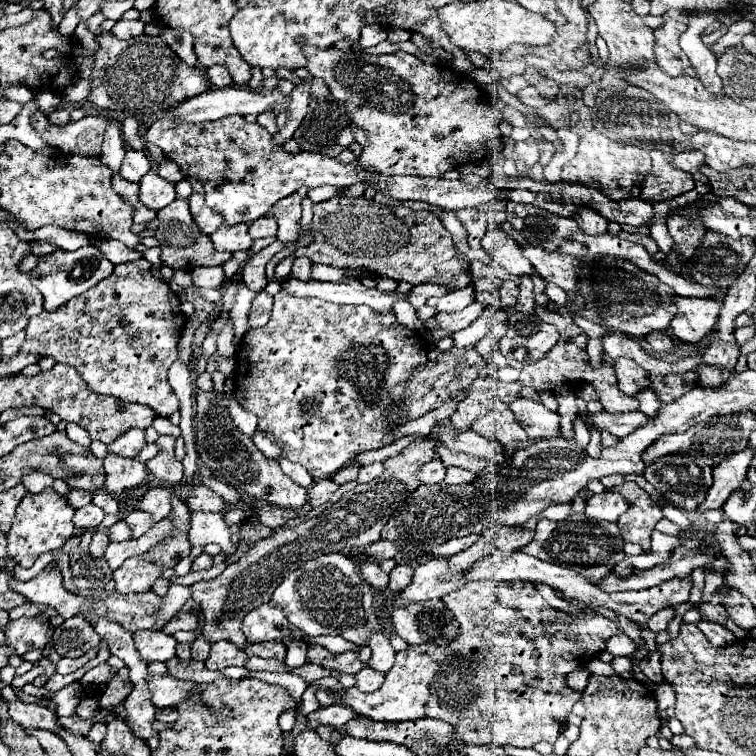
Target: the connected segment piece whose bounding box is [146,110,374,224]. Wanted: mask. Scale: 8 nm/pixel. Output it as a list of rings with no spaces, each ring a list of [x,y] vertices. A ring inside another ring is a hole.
[[[168,110],[148,128],[146,138],[162,148],[166,158],[174,160],[184,176],[194,176],[204,184],[208,208],[220,212],[226,224],[250,224],[266,216],[278,200],[300,186],[316,188],[334,184],[346,188],[364,182],[358,176],[360,172],[374,172],[372,168],[362,168],[358,160],[342,164],[338,158],[312,152],[288,154],[282,146],[272,144],[266,128],[246,122],[242,116],[226,116],[204,124],[182,124],[174,120],[174,112]]]

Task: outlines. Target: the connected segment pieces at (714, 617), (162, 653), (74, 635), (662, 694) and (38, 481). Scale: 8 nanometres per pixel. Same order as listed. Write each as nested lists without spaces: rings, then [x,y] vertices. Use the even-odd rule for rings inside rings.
[[[722,586],[720,590],[716,590],[714,594],[712,594],[712,600],[710,602],[702,602],[700,606],[698,606],[698,610],[700,610],[700,614],[702,614],[702,620],[706,620],[706,622],[718,622],[718,624],[726,624],[726,614],[722,614],[722,604],[720,604],[720,596],[724,596],[726,594],[726,586]]]
[[[138,630],[132,636],[144,662],[168,662],[176,656],[177,641],[162,630]]]
[[[72,616],[54,628],[52,644],[62,658],[80,658],[90,648],[100,644],[100,636],[94,632],[88,620],[82,616]]]
[[[666,682],[654,688],[654,698],[656,698],[656,702],[658,702],[658,710],[660,710],[660,712],[662,712],[662,710],[668,710],[668,708],[674,704],[674,700],[676,700],[674,690],[672,690],[670,684],[666,684]]]
[[[30,472],[30,474],[22,476],[22,486],[28,492],[42,492],[48,486],[52,486],[52,482],[54,482],[54,478],[48,474],[42,474],[42,472]]]

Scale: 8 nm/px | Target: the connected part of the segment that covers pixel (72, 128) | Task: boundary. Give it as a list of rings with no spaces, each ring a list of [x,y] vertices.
[[[84,116],[78,122],[70,122],[64,128],[58,126],[40,126],[40,120],[32,122],[32,126],[42,134],[42,138],[60,148],[64,154],[78,154],[78,156],[98,156],[100,146],[104,142],[104,134],[108,128],[108,120],[100,116]]]

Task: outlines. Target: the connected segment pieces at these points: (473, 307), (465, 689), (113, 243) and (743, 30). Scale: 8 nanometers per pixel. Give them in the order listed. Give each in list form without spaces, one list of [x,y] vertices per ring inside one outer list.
[[[472,302],[470,306],[466,306],[466,308],[460,310],[460,312],[452,312],[452,314],[442,312],[442,314],[436,314],[434,318],[436,318],[436,322],[438,322],[438,326],[440,326],[442,330],[446,330],[446,332],[452,334],[452,332],[458,332],[458,330],[470,326],[470,324],[480,316],[482,308],[484,308],[482,304]]]
[[[480,580],[468,582],[456,592],[442,598],[458,620],[458,634],[446,646],[420,644],[408,646],[396,654],[396,662],[386,674],[386,684],[376,692],[364,694],[355,686],[342,690],[338,696],[316,686],[316,698],[320,708],[332,704],[344,704],[354,708],[360,716],[368,716],[376,722],[404,722],[416,718],[438,718],[454,726],[454,736],[466,744],[512,744],[518,748],[532,748],[536,742],[556,742],[560,728],[570,714],[572,706],[582,700],[582,692],[574,692],[566,686],[566,676],[588,660],[598,656],[606,648],[606,640],[618,630],[612,620],[596,610],[586,608],[580,614],[570,614],[552,608],[544,602],[534,582],[514,580]]]
[[[110,238],[98,240],[96,246],[98,246],[98,248],[102,250],[102,254],[104,254],[108,260],[112,260],[114,264],[132,262],[138,260],[138,258],[142,258],[142,252],[136,252],[136,250],[132,250],[132,248],[126,248],[126,246],[124,246],[122,242],[118,242],[118,240],[110,240]]]
[[[742,20],[735,24],[734,28],[733,26],[730,26],[728,32],[724,34],[721,38],[719,38],[714,45],[712,45],[711,50],[714,55],[718,57],[720,56],[720,54],[723,54],[725,52],[726,48],[741,43],[742,37],[745,36],[746,33],[748,34],[752,31],[749,28],[749,23],[751,22],[747,20]]]

